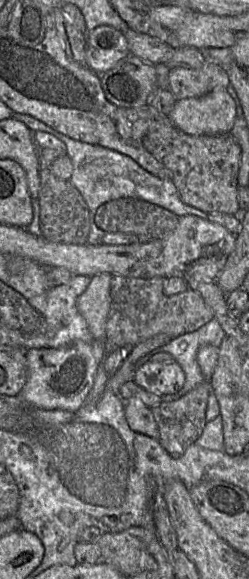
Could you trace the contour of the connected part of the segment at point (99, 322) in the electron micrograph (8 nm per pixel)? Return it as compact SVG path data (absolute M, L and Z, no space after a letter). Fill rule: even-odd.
M100 273L91 277L85 291L77 298L76 304L85 319L94 341L103 342L106 324L111 311L112 275Z

